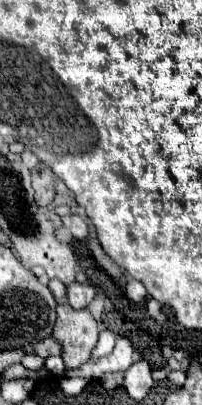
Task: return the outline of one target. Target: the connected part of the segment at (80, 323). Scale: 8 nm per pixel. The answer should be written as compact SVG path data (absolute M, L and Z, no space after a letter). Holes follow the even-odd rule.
M57 305L57 323L53 337L59 345L63 345L63 361L67 367L83 365L91 359L91 351L97 345L99 331L97 321L89 313L89 309L73 309L71 305ZM57 323L69 335L57 335Z

